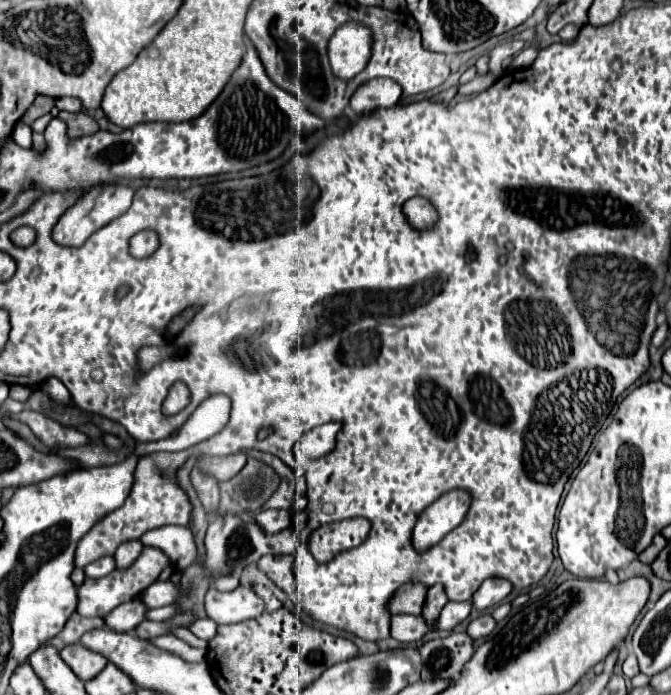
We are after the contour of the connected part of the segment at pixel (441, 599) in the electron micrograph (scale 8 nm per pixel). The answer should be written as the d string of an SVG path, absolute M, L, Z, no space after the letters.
M436 584L434 588L428 590L428 596L426 596L426 602L424 602L424 612L422 612L422 616L424 616L424 620L426 620L430 626L434 626L434 624L438 622L440 610L444 608L446 602L448 602L448 600L446 600L444 588L442 588L440 584Z

